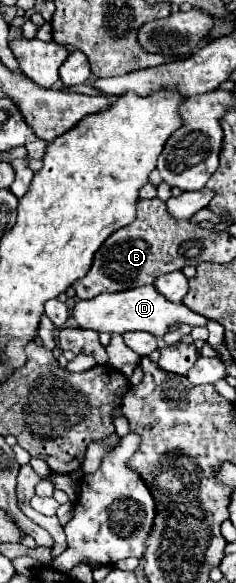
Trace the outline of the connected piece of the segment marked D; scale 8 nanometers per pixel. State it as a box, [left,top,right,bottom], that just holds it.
[72,286,208,348]

